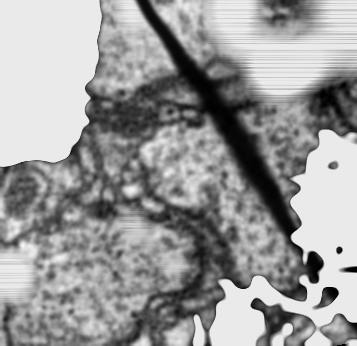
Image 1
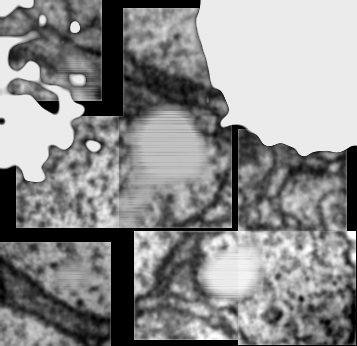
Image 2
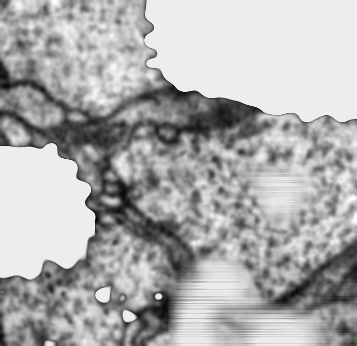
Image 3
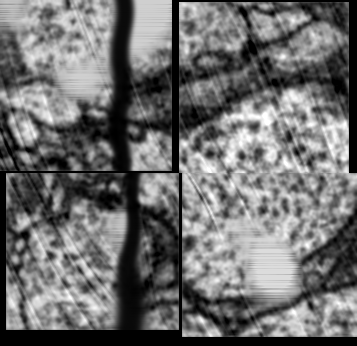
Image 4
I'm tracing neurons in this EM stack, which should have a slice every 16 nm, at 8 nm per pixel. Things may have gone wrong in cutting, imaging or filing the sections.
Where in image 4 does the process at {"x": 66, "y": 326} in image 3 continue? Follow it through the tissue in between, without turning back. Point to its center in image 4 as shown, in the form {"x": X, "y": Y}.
{"x": 97, "y": 279}

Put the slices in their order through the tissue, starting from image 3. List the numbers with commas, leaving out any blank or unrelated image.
3, 4, 1, 2

